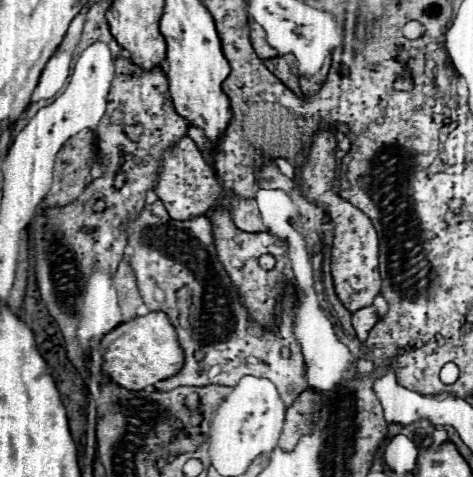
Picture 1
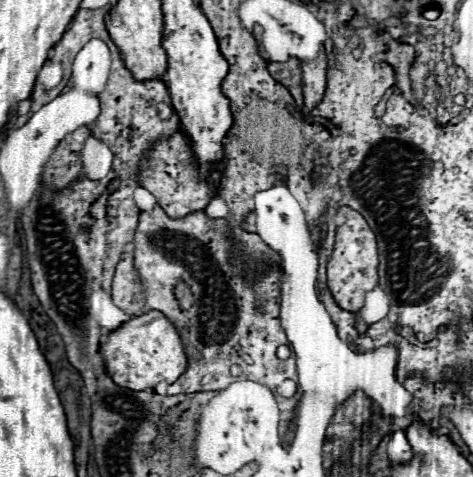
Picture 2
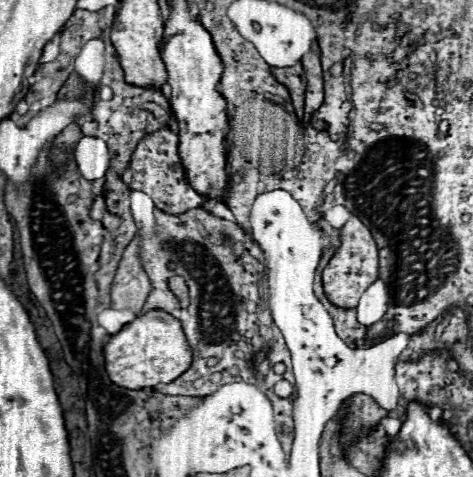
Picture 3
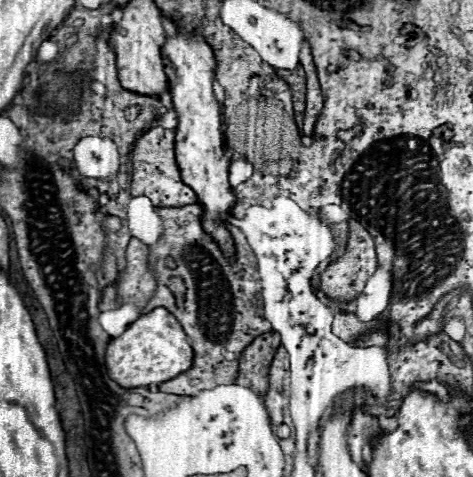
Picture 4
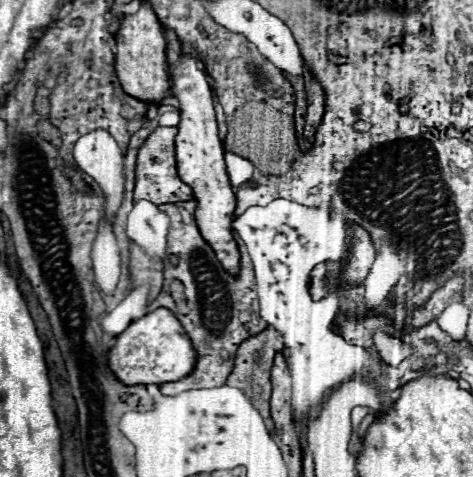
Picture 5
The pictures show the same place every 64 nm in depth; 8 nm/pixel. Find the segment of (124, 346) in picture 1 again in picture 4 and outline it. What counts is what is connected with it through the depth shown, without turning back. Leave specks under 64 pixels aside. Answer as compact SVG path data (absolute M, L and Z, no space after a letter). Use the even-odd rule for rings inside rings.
M156 308L136 322L132 322L120 336L112 338L106 348L106 368L110 378L124 388L140 388L150 384L168 382L174 376L192 368L194 352L190 348L188 336L184 334L178 320L166 310Z

